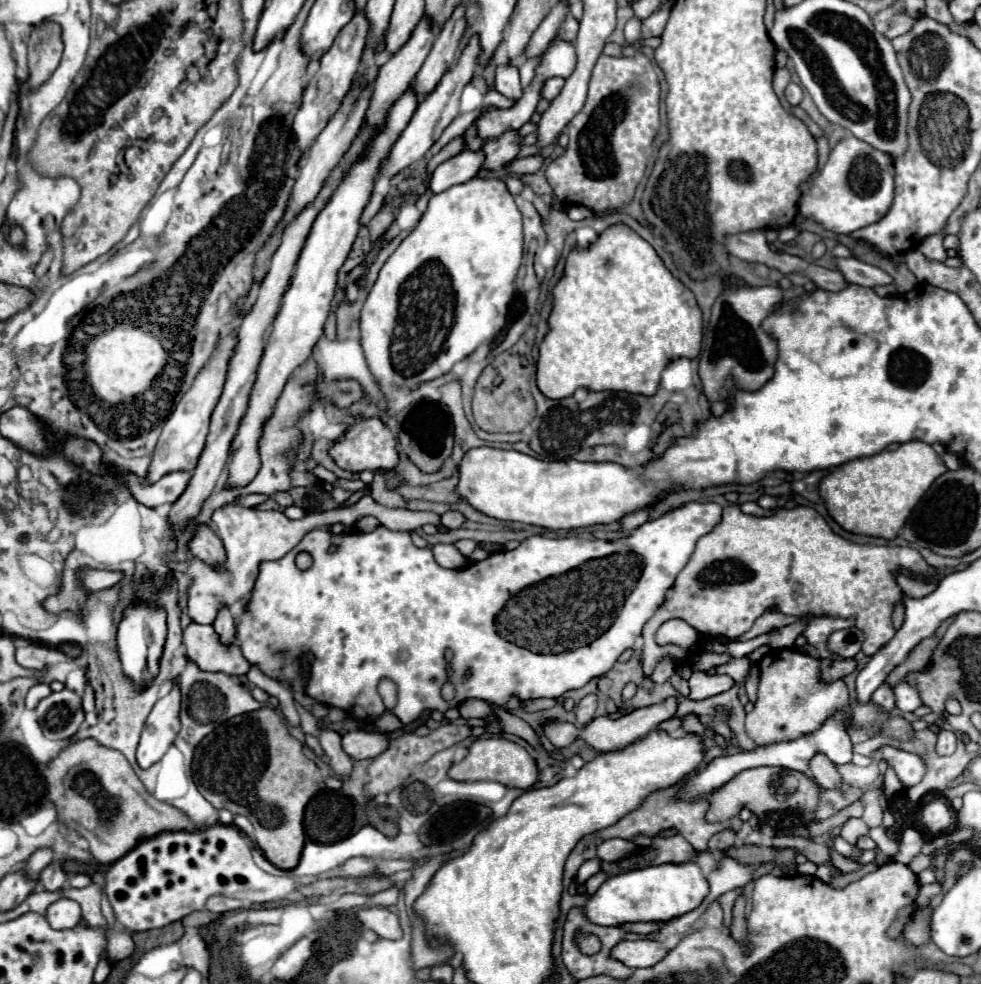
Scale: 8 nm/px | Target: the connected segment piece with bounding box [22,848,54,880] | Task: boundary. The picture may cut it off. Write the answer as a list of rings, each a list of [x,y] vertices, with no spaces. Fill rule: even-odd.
[[[38,848],[38,850],[30,856],[30,860],[22,866],[22,870],[24,870],[30,878],[38,880],[40,872],[52,862],[52,858],[54,858],[54,850],[52,850],[52,848]]]

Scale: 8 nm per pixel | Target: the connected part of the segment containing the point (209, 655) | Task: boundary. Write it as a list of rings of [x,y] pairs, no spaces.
[[[192,622],[184,630],[184,646],[188,650],[188,658],[198,664],[200,670],[224,672],[234,676],[242,676],[250,670],[240,646],[224,646],[220,638],[216,638],[216,630],[212,626]]]

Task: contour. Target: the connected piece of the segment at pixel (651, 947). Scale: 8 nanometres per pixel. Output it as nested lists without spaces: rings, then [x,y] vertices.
[[[624,940],[616,944],[610,952],[610,958],[624,962],[628,968],[648,968],[660,962],[666,956],[666,950],[660,942],[654,940]]]

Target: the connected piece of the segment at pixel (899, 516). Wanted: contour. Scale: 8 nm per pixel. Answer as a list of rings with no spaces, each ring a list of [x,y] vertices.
[[[912,440],[900,444],[896,450],[882,450],[874,456],[856,458],[838,466],[820,480],[818,488],[830,516],[844,530],[892,540],[928,486],[946,470],[948,468],[944,466],[942,458],[930,444]]]

